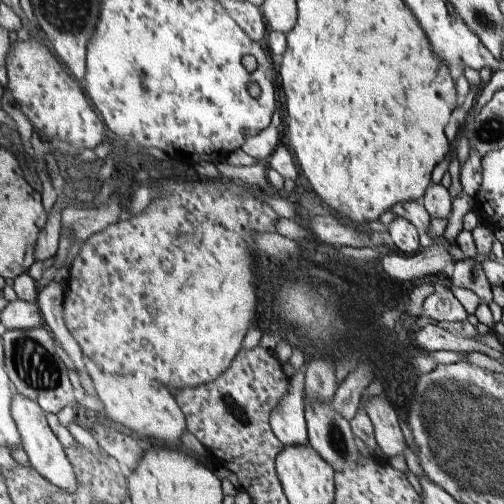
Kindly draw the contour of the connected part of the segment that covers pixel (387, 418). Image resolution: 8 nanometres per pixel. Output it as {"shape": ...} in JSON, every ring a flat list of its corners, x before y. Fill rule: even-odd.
{"shape":[[370,397,366,400,365,410,372,421,376,444,386,455,404,455,407,448,400,430,396,411,384,398]]}

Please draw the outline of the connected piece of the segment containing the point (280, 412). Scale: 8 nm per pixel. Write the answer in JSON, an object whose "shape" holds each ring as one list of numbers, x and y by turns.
{"shape":[[297,372,292,377,292,398,288,402,280,402,271,413,271,427,276,438,283,442,285,447,306,446,309,444,307,424,305,419,305,399,302,397,305,374]]}

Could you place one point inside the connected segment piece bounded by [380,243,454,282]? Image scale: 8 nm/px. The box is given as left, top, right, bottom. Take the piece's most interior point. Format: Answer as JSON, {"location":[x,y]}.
{"location":[431,259]}

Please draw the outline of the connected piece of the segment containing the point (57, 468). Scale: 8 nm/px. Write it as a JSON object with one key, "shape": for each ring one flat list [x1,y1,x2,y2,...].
{"shape":[[16,394,12,398,11,413,15,417,15,422,18,424,18,432,22,439,22,448,26,451,29,458,29,464,37,470,38,474,42,474,43,478,50,480,52,484,60,486,66,492,74,492,76,490,76,474,68,457,66,456,65,448,60,444,54,431,50,428,46,413,42,407,34,400]]}

